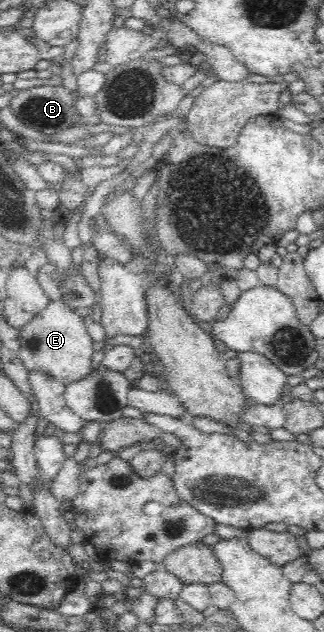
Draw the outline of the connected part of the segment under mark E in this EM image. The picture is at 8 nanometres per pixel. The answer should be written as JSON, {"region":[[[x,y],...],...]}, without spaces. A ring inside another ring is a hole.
{"region":[[[49,300],[44,311],[21,328],[20,360],[28,370],[45,370],[50,376],[69,383],[82,380],[94,369],[90,358],[97,349],[84,326],[84,319],[62,300]]]}

